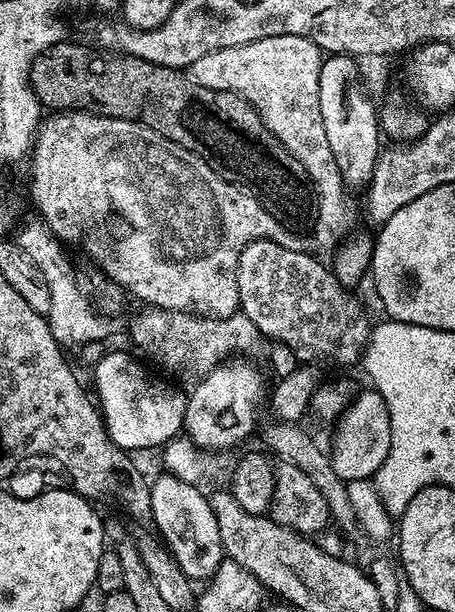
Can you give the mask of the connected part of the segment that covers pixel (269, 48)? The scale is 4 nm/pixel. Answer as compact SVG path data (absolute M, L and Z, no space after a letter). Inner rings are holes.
M283 34L263 38L255 42L247 42L243 46L227 46L223 50L211 50L211 54L203 54L203 58L195 58L187 69L191 82L207 86L209 89L232 91L244 97L254 109L266 128L275 130L278 140L287 142L289 149L301 160L301 164L309 172L309 179L315 185L315 212L317 208L317 225L313 228L313 248L317 254L332 253L351 232L357 220L357 212L349 201L351 195L345 180L341 176L339 166L335 162L335 154L331 154L331 146L327 146L327 133L323 130L323 118L319 107L319 74L323 53L315 42L295 34Z

